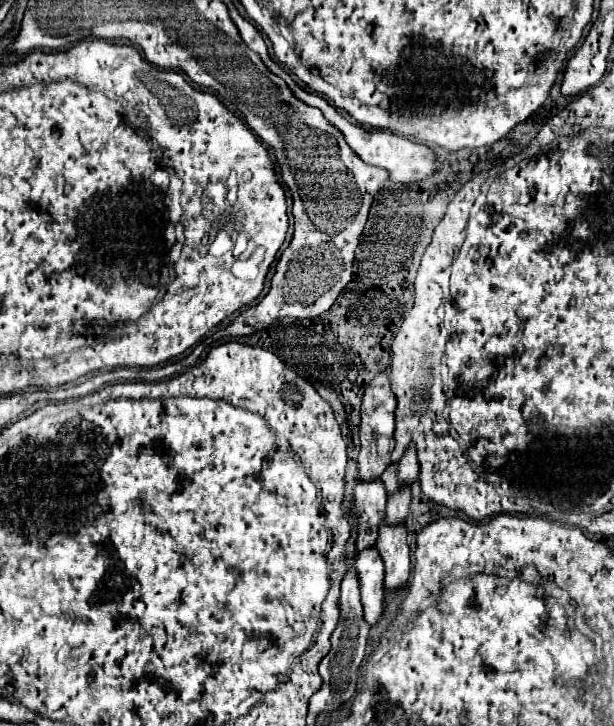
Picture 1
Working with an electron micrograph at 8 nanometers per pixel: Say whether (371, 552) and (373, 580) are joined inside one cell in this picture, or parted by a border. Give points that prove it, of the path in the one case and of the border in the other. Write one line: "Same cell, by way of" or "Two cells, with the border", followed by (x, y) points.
Same cell, by way of (370, 566)

